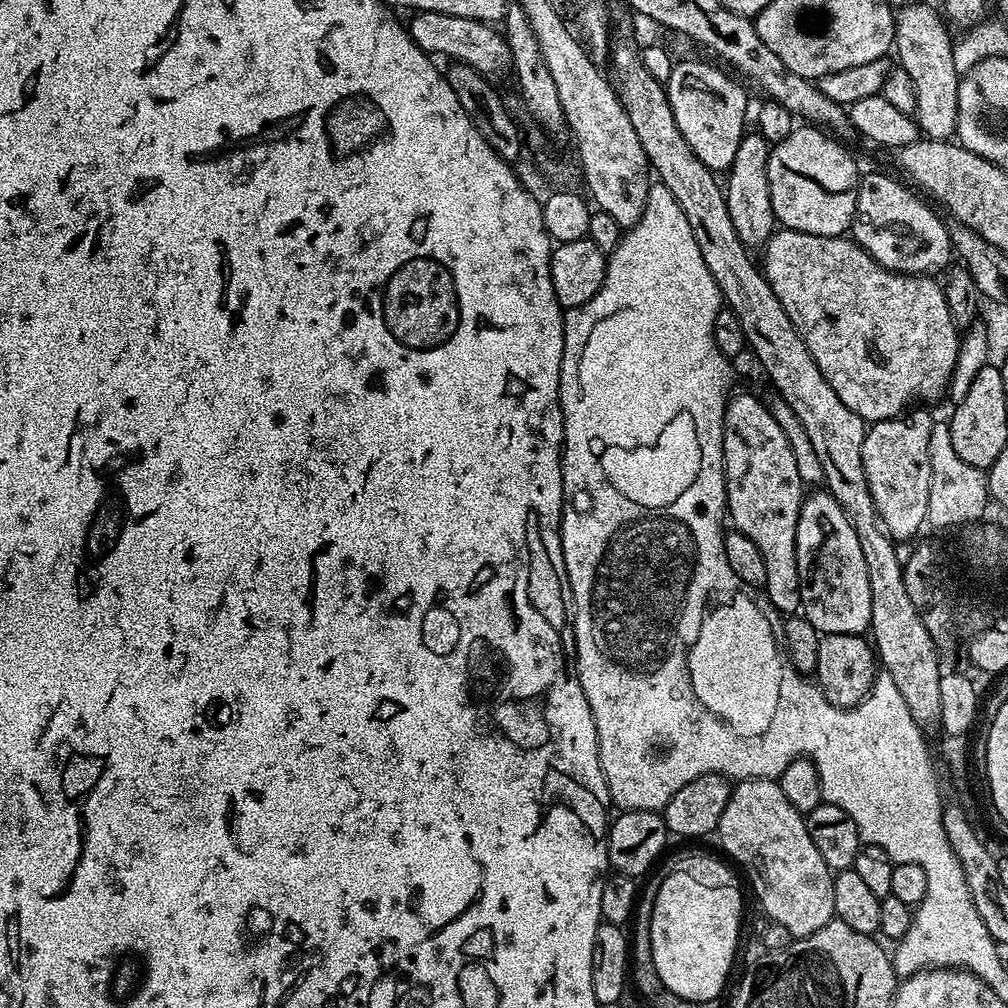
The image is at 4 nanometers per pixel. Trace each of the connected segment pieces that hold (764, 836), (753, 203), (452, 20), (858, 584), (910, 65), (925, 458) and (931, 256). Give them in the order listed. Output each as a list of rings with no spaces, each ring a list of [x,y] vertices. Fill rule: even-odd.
[[[742,780],[731,789],[731,796],[721,814],[718,829],[720,844],[740,864],[749,864],[760,875],[760,900],[773,924],[786,926],[794,938],[809,936],[822,930],[834,919],[834,872],[826,866],[814,838],[810,838],[805,813],[799,812],[782,794],[776,780]]]
[[[752,130],[744,135],[738,146],[738,154],[734,154],[734,162],[727,173],[724,197],[730,210],[730,222],[734,222],[734,230],[738,230],[738,238],[749,249],[759,249],[768,243],[772,233],[777,231],[778,221],[774,214],[774,206],[770,202],[770,178],[768,177],[768,154],[770,145],[759,131]]]
[[[416,12],[412,24],[407,25],[412,40],[422,51],[433,58],[449,56],[449,61],[465,64],[484,73],[489,78],[496,78],[499,72],[512,68],[512,51],[503,31],[496,32],[491,23],[470,18],[458,18],[445,12]]]
[[[821,490],[805,495],[804,505],[800,507],[798,530],[796,531],[796,561],[800,579],[800,606],[802,614],[821,634],[850,634],[858,636],[869,631],[872,623],[870,602],[870,578],[866,570],[866,558],[862,558],[862,542],[850,526],[844,508],[827,491]]]
[[[910,2],[896,12],[894,56],[896,60],[900,59],[903,75],[912,80],[912,91],[918,94],[914,119],[921,133],[929,140],[948,140],[956,134],[958,86],[962,72],[956,69],[956,52],[952,49],[949,25],[937,9],[936,12],[930,5],[916,2]]]
[[[916,406],[911,410],[905,410],[899,416],[894,418],[886,418],[885,420],[875,421],[865,431],[864,441],[862,442],[862,470],[866,470],[866,482],[870,486],[870,498],[874,498],[874,506],[878,510],[880,520],[884,524],[884,529],[888,531],[888,535],[897,542],[911,541],[911,536],[916,536],[920,532],[920,527],[925,527],[928,515],[926,514],[926,506],[930,506],[930,482],[932,481],[932,467],[930,466],[930,434],[932,433],[932,425],[934,417],[928,412],[923,412],[923,407]]]
[[[865,171],[861,175],[856,215],[852,217],[850,229],[851,239],[886,270],[903,272],[905,276],[936,274],[939,268],[947,269],[948,259],[954,256],[949,225],[944,225],[936,217],[931,203],[923,204],[919,200],[921,197],[907,183],[904,184],[899,184],[884,172]]]

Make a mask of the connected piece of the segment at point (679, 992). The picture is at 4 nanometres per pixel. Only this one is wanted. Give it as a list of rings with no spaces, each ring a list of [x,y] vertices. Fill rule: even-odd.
[[[712,856],[682,861],[661,882],[652,900],[652,921],[646,927],[658,978],[670,992],[683,1000],[714,1000],[721,995],[736,956],[743,912],[735,874]]]

